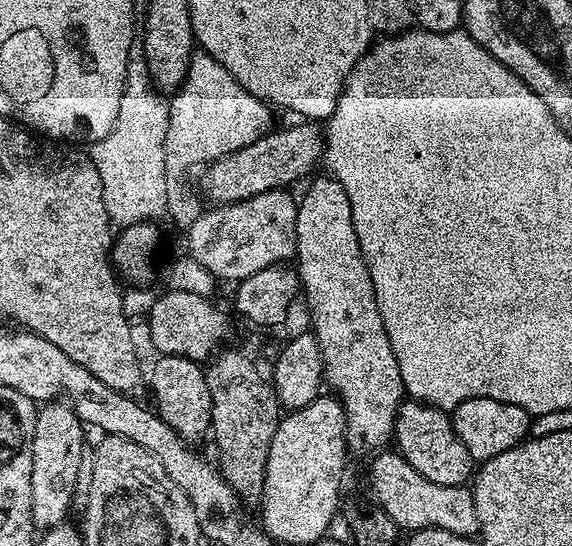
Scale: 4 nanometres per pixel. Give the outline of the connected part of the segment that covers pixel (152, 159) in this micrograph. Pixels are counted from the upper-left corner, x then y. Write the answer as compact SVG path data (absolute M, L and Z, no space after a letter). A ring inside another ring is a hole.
M135 34L132 38L131 49L128 50L127 74L124 75L123 95L119 102L119 114L116 115L115 126L106 138L90 145L89 155L103 185L103 202L107 207L110 221L121 224L126 228L140 222L157 220L168 209L166 202L166 138L169 118L168 99L159 93L153 85L146 56L144 54L144 38Z

